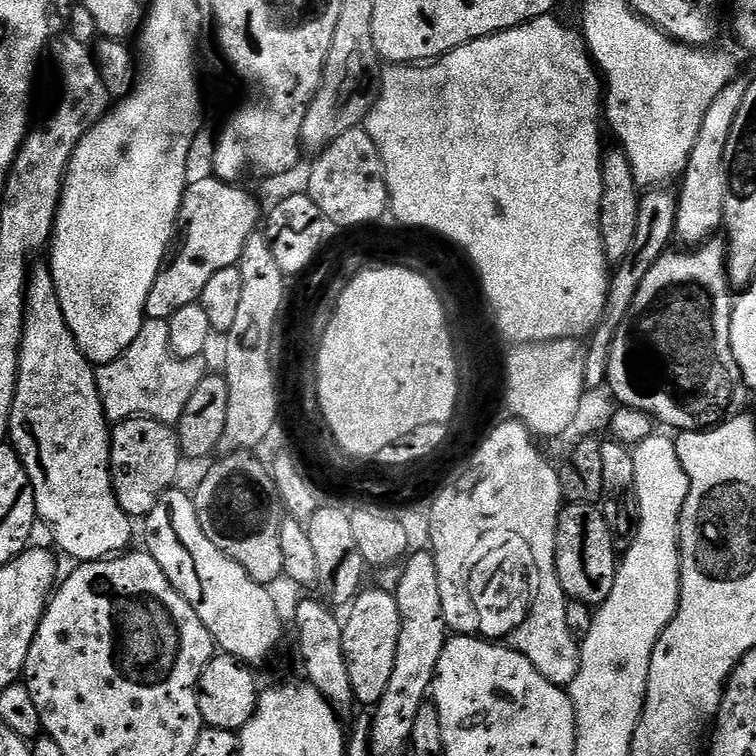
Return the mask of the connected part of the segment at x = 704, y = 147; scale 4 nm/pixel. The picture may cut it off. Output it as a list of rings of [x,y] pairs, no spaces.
[[[733,79],[710,102],[706,114],[700,119],[698,138],[694,138],[694,150],[690,150],[688,165],[678,184],[676,198],[676,234],[684,246],[699,246],[711,240],[721,231],[726,210],[726,142],[730,142],[730,130],[738,110],[742,110],[742,98],[746,84],[742,79]]]

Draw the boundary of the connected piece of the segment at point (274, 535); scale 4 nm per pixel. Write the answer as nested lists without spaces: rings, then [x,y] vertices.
[[[251,451],[229,452],[219,457],[221,460],[205,474],[200,485],[194,491],[198,522],[202,522],[202,530],[222,554],[234,558],[254,582],[272,586],[276,579],[284,576],[282,566],[282,505],[276,494],[276,483],[272,481],[272,473],[267,463],[256,457]]]

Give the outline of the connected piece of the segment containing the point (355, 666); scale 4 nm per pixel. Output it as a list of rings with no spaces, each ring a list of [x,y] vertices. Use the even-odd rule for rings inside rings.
[[[368,588],[357,592],[348,620],[343,621],[342,650],[346,658],[346,671],[350,674],[352,699],[357,705],[374,706],[386,694],[386,685],[394,671],[394,658],[398,654],[398,630],[402,618],[398,614],[395,591]]]

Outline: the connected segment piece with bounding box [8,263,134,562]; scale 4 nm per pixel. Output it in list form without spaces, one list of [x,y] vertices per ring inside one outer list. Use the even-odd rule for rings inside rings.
[[[33,263],[28,269],[28,283],[24,290],[24,333],[20,343],[20,365],[18,366],[18,378],[16,379],[16,393],[12,403],[12,417],[8,423],[10,429],[10,443],[19,454],[21,462],[24,463],[26,474],[34,486],[34,498],[36,499],[36,514],[41,525],[48,524],[48,532],[52,540],[57,544],[55,547],[61,553],[73,556],[73,561],[87,562],[90,560],[106,560],[117,554],[129,551],[132,540],[133,517],[127,516],[118,506],[118,498],[114,494],[112,485],[112,438],[110,425],[104,416],[104,407],[100,401],[100,391],[96,385],[96,373],[93,365],[80,352],[76,345],[74,334],[70,334],[70,326],[66,326],[66,314],[62,314],[62,302],[58,302],[58,294],[54,286],[52,269],[47,263]]]

